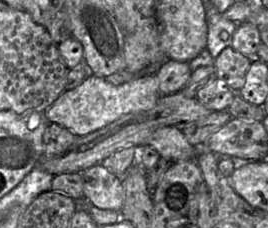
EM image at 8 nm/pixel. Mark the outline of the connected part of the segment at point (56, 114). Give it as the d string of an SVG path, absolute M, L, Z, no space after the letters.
M141 73L120 85L112 84L105 77L92 74L86 77L78 87L65 89L45 110L45 115L50 123L57 123L77 136L84 136L110 124L125 114L154 108L161 95L154 74Z

